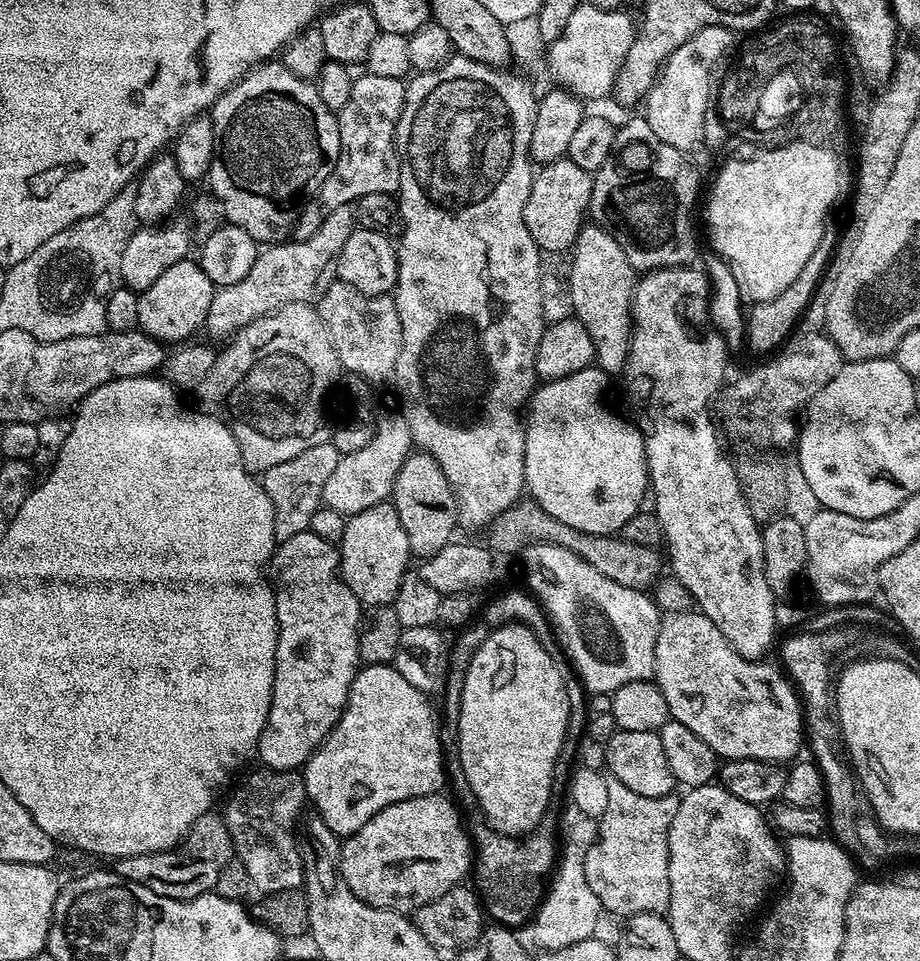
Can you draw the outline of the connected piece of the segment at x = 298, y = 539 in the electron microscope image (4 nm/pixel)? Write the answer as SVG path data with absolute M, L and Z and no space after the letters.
M303 532L294 534L294 538L286 538L279 541L276 545L276 551L270 561L271 571L280 572L274 576L274 595L276 598L276 625L278 626L278 642L276 643L276 669L274 670L274 690L272 691L272 701L270 702L270 714L266 726L260 735L260 746L258 749L258 758L265 769L273 772L291 772L293 770L303 769L308 763L308 759L313 752L319 748L320 743L332 732L332 728L340 721L340 715L344 712L344 707L350 694L350 686L354 682L358 669L361 667L360 655L358 654L358 626L360 625L360 613L362 605L360 600L346 586L344 577L340 574L340 553L337 545L325 542L318 538L318 534L313 532Z

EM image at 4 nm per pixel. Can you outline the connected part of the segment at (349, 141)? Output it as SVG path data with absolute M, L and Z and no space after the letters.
M357 75L352 82L350 102L338 113L340 162L334 173L340 196L362 197L367 192L395 193L402 184L400 154L396 150L396 124L404 109L404 80Z

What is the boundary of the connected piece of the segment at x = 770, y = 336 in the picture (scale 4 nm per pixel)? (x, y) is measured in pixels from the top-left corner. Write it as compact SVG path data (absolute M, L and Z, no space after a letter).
M832 224L825 225L823 238L818 244L817 250L814 250L814 254L810 256L806 265L803 266L801 273L798 277L794 278L790 286L786 288L782 293L778 294L778 297L765 301L757 301L747 313L745 319L745 341L747 347L749 346L756 352L768 352L764 354L773 353L788 336L793 332L799 323L799 319L803 316L805 308L807 308L809 302L812 300L812 296L816 290L817 284L820 283L820 279L823 276L825 268L827 268L829 260L835 253L835 247L839 239L839 231L832 227Z

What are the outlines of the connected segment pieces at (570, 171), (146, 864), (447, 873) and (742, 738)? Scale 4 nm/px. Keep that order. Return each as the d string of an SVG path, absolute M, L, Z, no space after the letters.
M566 158L555 160L535 169L530 186L530 198L526 198L524 203L524 228L530 230L532 243L540 247L541 253L567 253L575 246L578 234L584 227L588 216L588 203L592 197L592 177L593 173L582 170L582 166L578 166Z
M213 810L202 814L202 818L192 823L192 829L171 852L121 856L115 861L114 870L130 882L138 882L138 886L154 890L154 894L175 900L193 900L195 896L215 889L218 874L222 874L222 866L229 864L232 859L234 853L230 830L224 824L223 815Z
M444 794L415 796L402 802L386 806L366 826L362 826L353 836L347 837L338 848L338 871L344 885L356 895L363 904L372 908L391 908L393 910L415 910L434 898L442 898L446 890L457 887L464 875L469 875L474 864L474 849L466 824L460 821L457 805L444 797Z
M699 610L669 612L660 621L658 642L654 646L656 670L654 682L666 698L669 717L689 730L694 730L721 761L759 760L762 764L784 766L797 759L796 751L805 739L800 697L779 667L771 668L760 660L742 658L726 642L722 630Z

